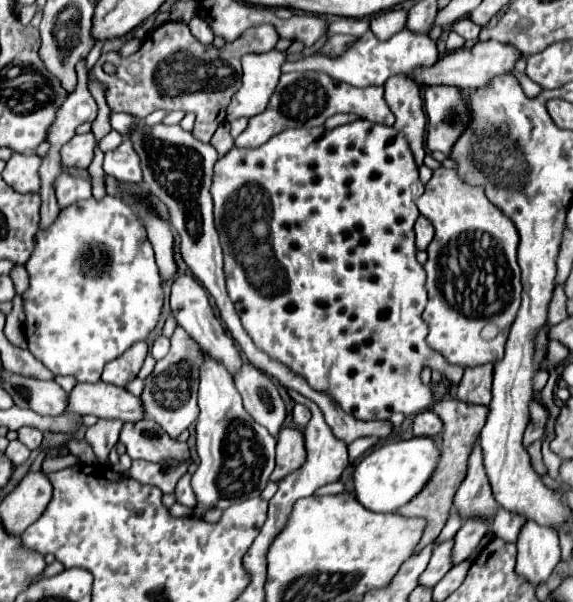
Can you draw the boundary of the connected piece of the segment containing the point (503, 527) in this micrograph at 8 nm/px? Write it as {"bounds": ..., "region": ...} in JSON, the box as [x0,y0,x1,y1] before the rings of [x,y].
{"bounds":[491,508,527,542],"region":[[[501,508],[497,512],[497,516],[495,516],[495,522],[493,522],[491,530],[493,530],[493,534],[497,538],[503,538],[507,542],[517,542],[517,538],[521,534],[521,528],[523,528],[525,522],[527,522],[525,516],[519,516],[515,512],[509,512],[509,510]]]}

